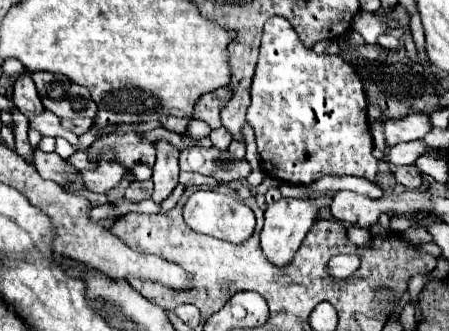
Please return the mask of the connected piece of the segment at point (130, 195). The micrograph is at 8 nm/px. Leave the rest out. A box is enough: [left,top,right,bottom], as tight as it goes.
[124,181,152,201]

